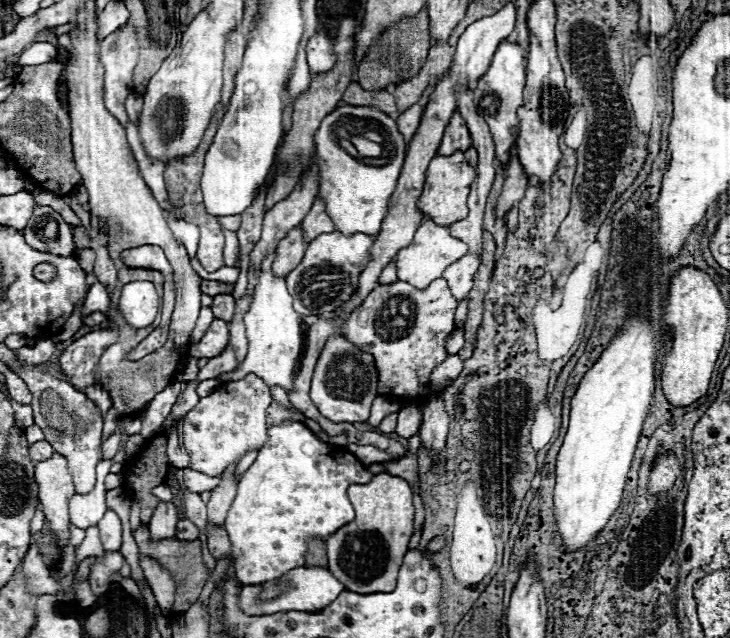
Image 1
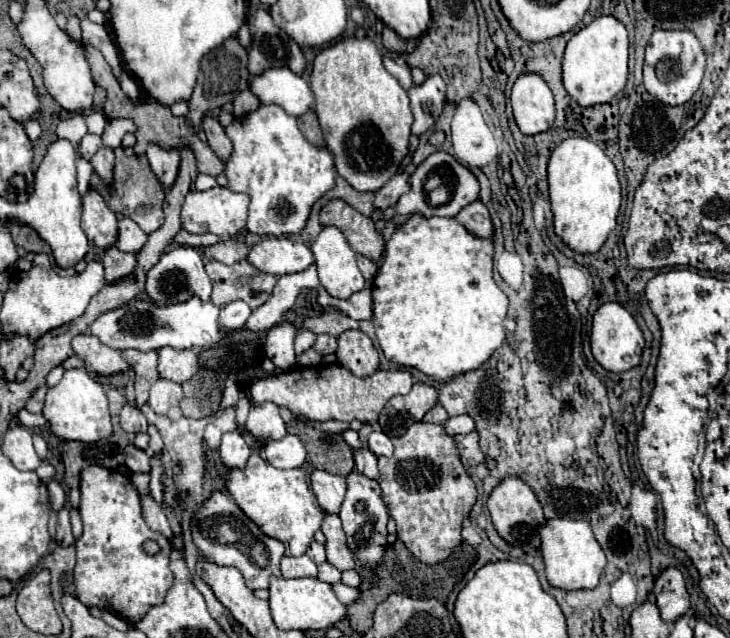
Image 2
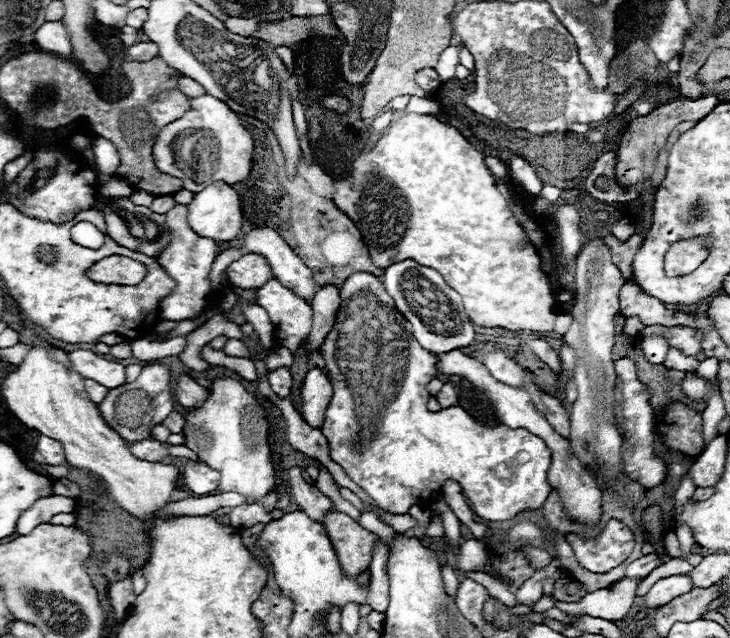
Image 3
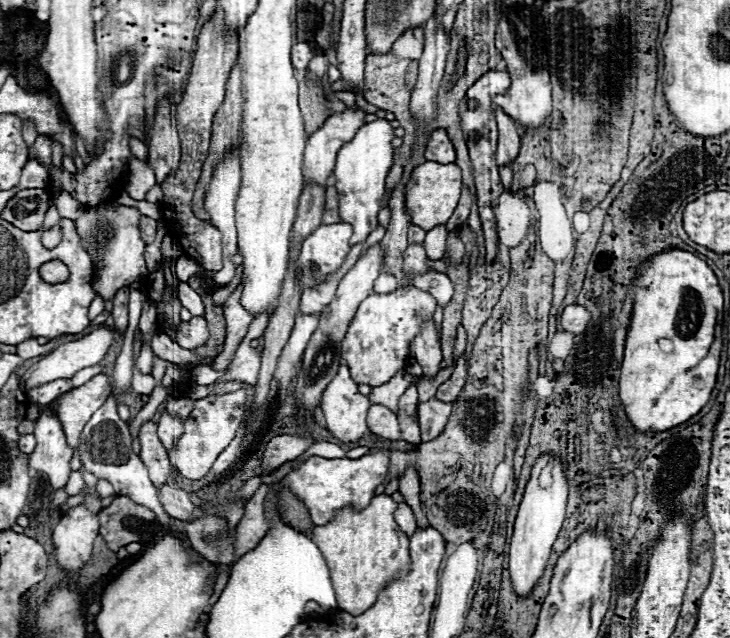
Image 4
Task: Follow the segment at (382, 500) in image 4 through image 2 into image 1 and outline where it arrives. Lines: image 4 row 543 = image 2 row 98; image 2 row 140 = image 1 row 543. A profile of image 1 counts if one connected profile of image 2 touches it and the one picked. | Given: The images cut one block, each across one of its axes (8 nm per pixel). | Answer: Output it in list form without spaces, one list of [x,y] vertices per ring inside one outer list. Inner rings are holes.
[[[380,472],[372,476],[368,484],[352,484],[348,488],[348,498],[356,510],[356,518],[326,540],[328,570],[350,592],[392,592],[412,536],[412,490],[404,478]]]

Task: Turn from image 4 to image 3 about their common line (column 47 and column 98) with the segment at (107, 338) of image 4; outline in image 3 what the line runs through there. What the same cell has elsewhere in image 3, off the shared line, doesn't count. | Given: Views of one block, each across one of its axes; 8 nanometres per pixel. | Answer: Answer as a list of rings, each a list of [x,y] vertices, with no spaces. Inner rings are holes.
[[[74,350],[68,354],[70,364],[74,372],[78,372],[82,378],[90,378],[108,390],[118,388],[126,382],[124,366],[114,360],[104,360],[104,356],[94,354],[90,350]]]

